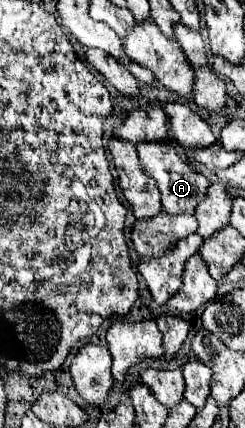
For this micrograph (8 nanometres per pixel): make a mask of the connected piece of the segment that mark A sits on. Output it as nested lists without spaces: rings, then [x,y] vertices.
[[[145,142],[137,146],[139,152],[139,160],[143,170],[155,178],[159,190],[161,190],[161,200],[163,200],[163,208],[167,214],[193,214],[195,206],[199,206],[199,202],[205,198],[211,182],[203,176],[197,174],[193,170],[191,164],[187,164],[185,158],[181,158],[177,154],[177,150],[171,146],[171,142]]]

